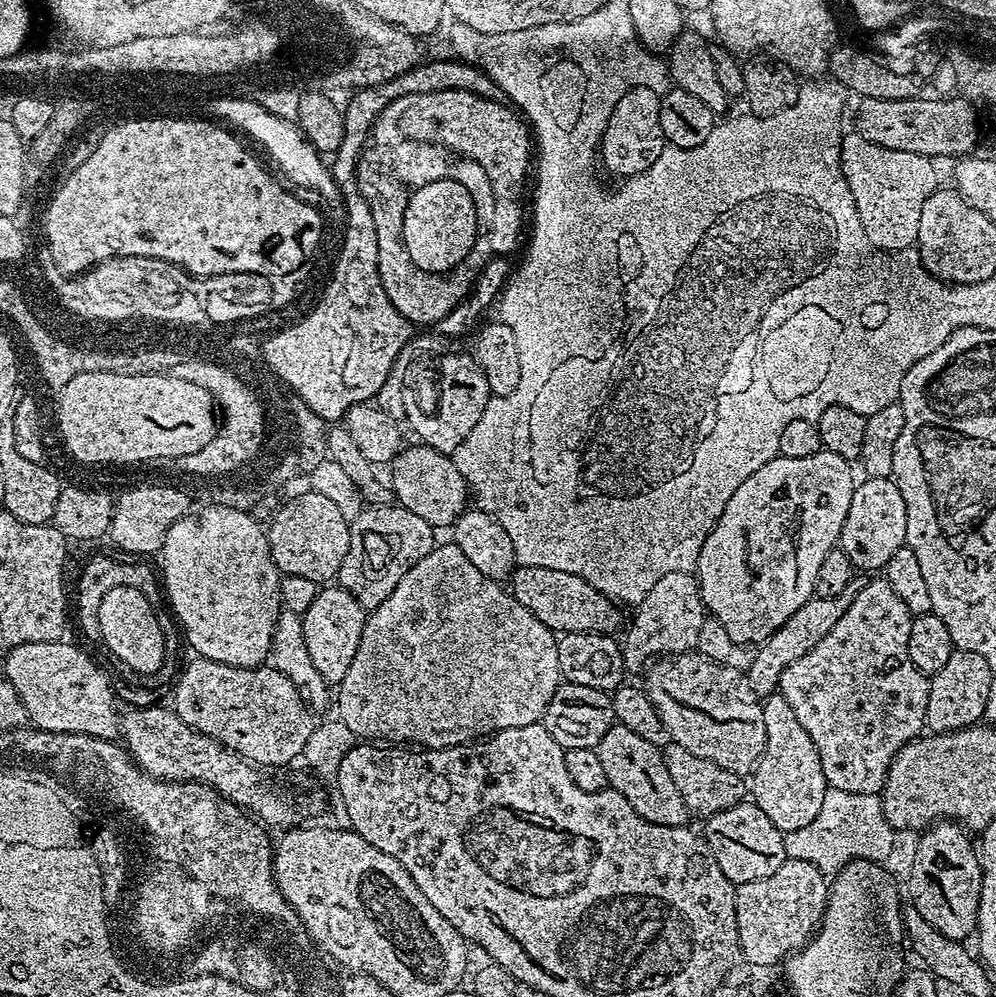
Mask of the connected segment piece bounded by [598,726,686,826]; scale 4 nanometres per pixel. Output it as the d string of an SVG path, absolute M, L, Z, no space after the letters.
M613 726L602 738L598 745L598 751L602 758L602 766L606 766L606 778L615 792L620 792L630 802L630 806L635 808L639 816L645 816L650 822L655 824L674 824L677 826L685 823L686 809L682 802L682 794L676 792L674 778L668 776L668 772L662 766L662 756L659 751L654 750L653 745L646 744L642 738L635 736L630 730Z

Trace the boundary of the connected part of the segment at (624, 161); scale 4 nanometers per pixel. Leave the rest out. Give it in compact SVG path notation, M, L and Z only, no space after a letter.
M630 88L610 114L598 149L602 168L619 178L640 176L665 150L660 121L661 93L655 88Z

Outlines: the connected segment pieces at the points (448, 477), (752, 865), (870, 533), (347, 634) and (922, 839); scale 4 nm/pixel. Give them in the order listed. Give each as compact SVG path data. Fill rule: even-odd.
M425 444L417 445L405 447L390 466L393 497L401 507L410 510L433 528L451 527L468 506L466 498L469 499L470 492L465 479L458 473L451 455Z
M741 802L721 812L715 812L713 816L707 817L703 824L704 843L712 852L714 862L718 862L722 874L726 874L728 881L734 885L766 878L785 862L785 833L777 830L774 822L770 822L770 818L762 814L755 802Z
M868 476L864 481L857 483L852 489L852 497L850 498L850 510L846 510L846 522L842 522L842 530L840 531L840 539L838 546L846 554L846 558L850 558L853 569L860 570L865 568L866 571L872 572L883 569L886 562L890 562L890 558L899 548L905 547L906 544L906 502L902 502L902 490L898 490L895 480L886 476Z
M324 586L317 591L314 602L310 602L310 610L304 612L302 619L306 647L315 669L327 685L339 686L346 678L346 670L350 670L350 662L354 662L354 654L358 654L366 610L345 588Z
M940 818L935 822L924 828L919 833L919 840L917 842L917 854L914 857L913 869L910 870L910 876L906 881L906 887L908 887L908 896L910 899L911 907L918 910L918 914L922 914L922 918L926 918L926 922L930 922L930 926L934 926L934 930L938 930L938 934L946 934L946 938L951 940L959 940L961 942L967 941L976 931L976 915L978 914L978 906L980 905L980 857L977 849L974 847L973 838L960 824L951 819Z

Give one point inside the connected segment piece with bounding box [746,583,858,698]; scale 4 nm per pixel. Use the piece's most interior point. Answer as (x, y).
(813, 620)

